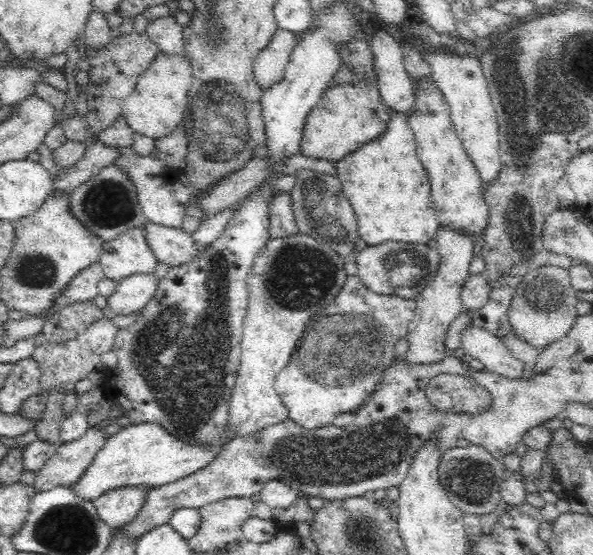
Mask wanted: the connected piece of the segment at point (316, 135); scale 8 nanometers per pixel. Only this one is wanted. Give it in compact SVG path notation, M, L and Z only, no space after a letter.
M353 76L351 84L329 87L325 90L309 114L307 114L303 136L300 143L300 153L307 158L331 160L334 163L343 160L345 156L359 150L365 144L375 140L387 130L391 110L382 102L376 81L365 81L363 77Z

